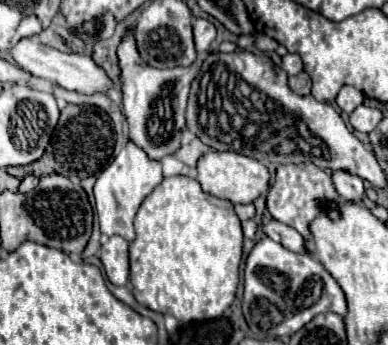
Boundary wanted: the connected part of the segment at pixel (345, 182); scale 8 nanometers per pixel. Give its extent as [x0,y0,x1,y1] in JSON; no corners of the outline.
[332,171,364,201]

